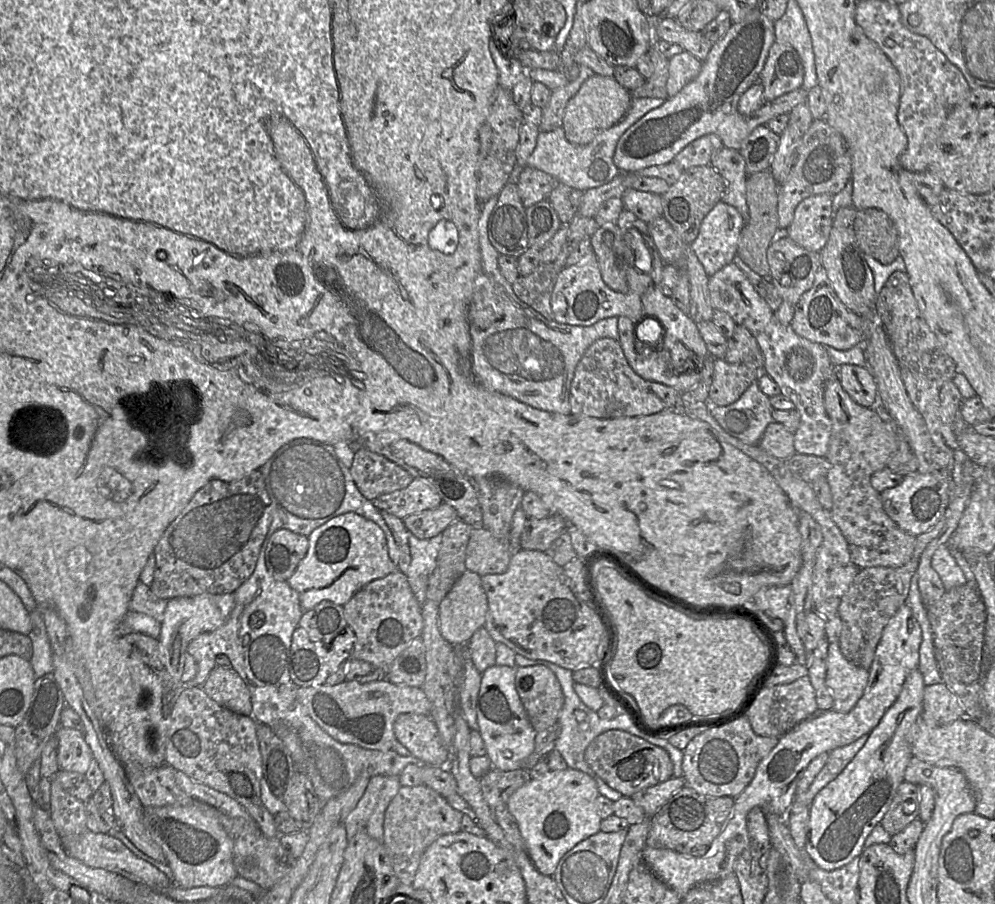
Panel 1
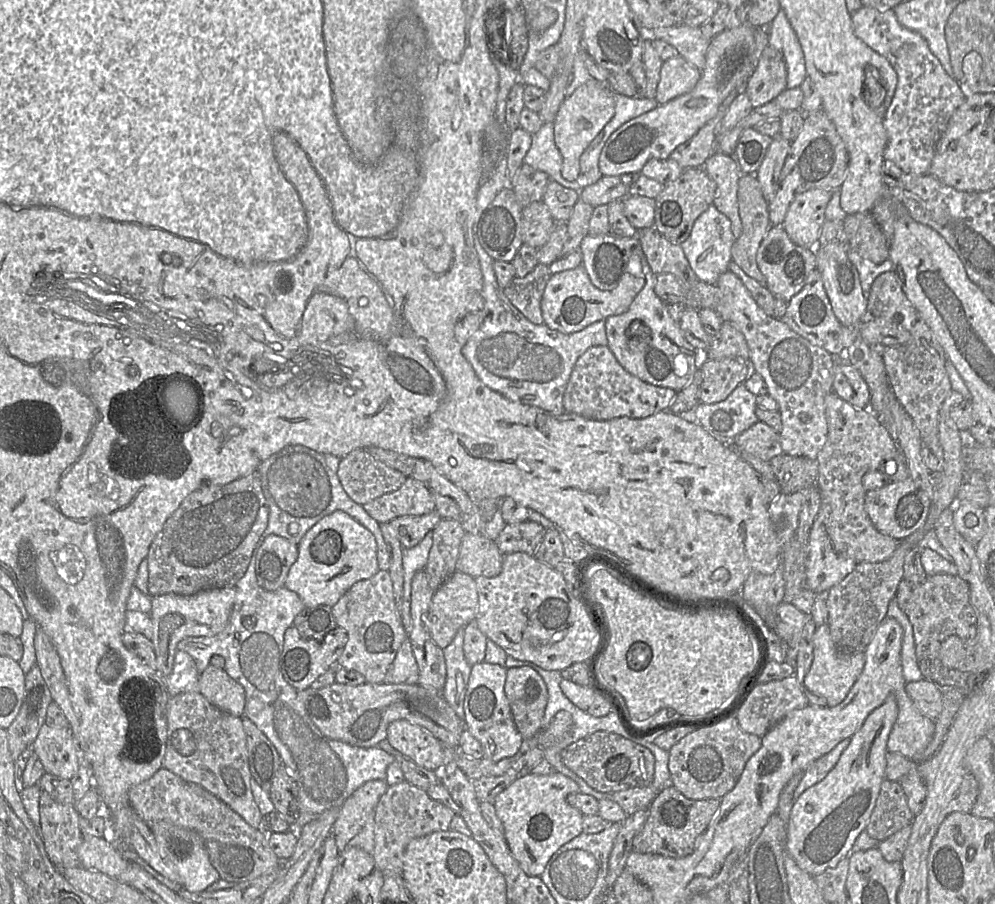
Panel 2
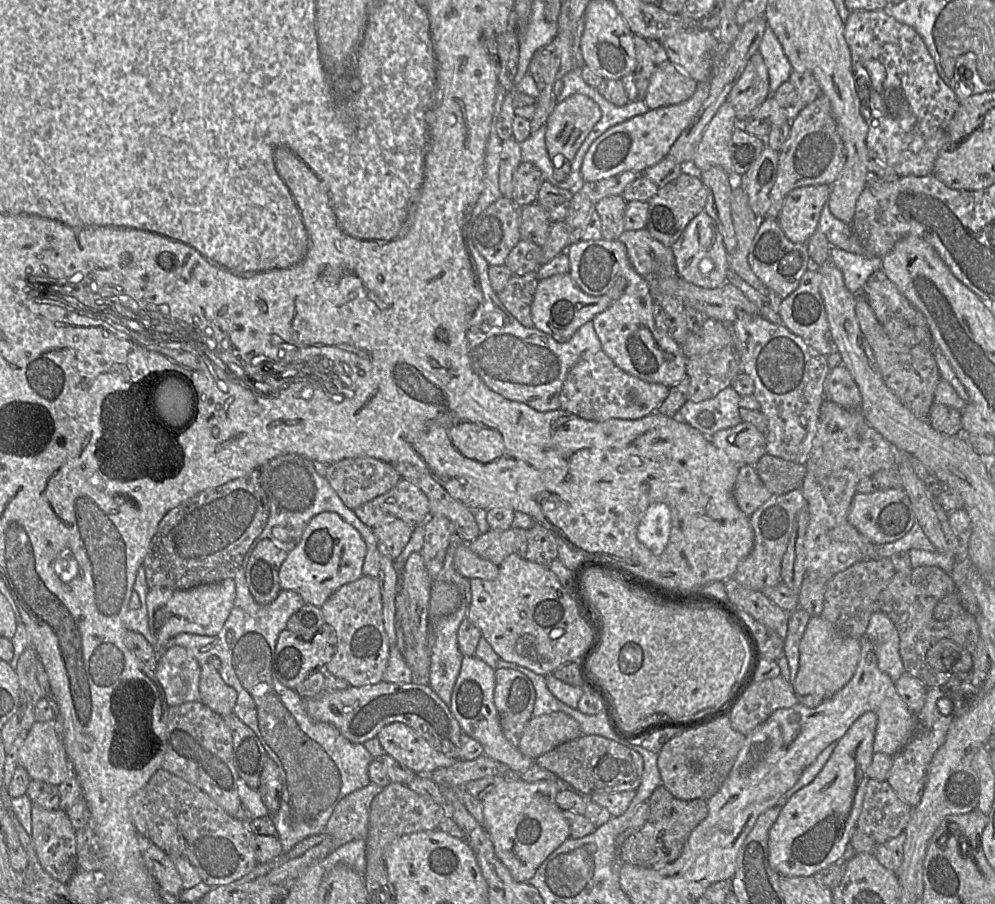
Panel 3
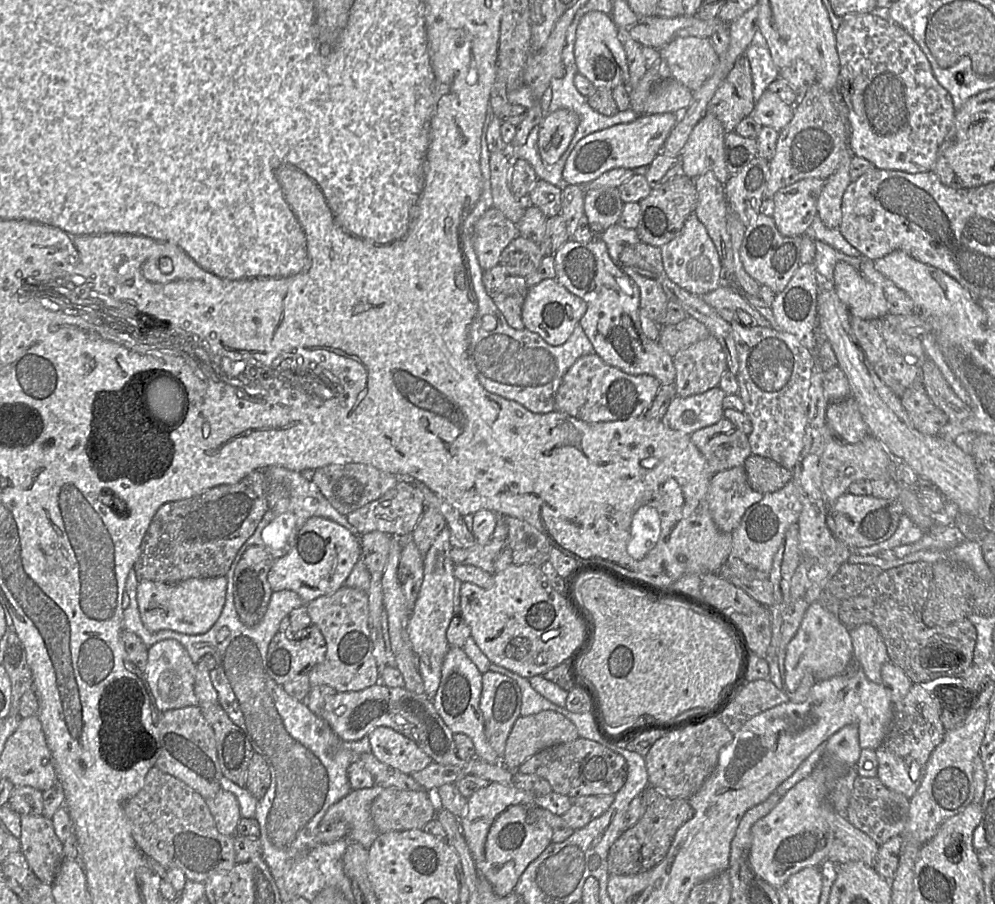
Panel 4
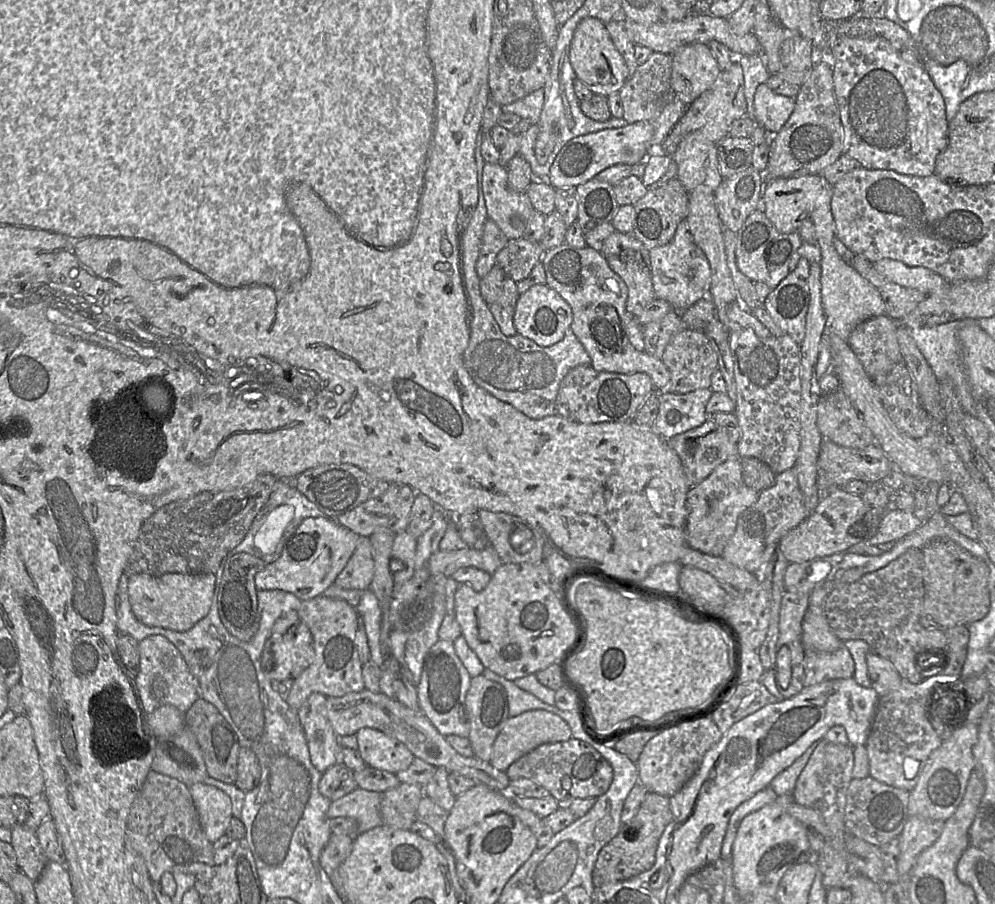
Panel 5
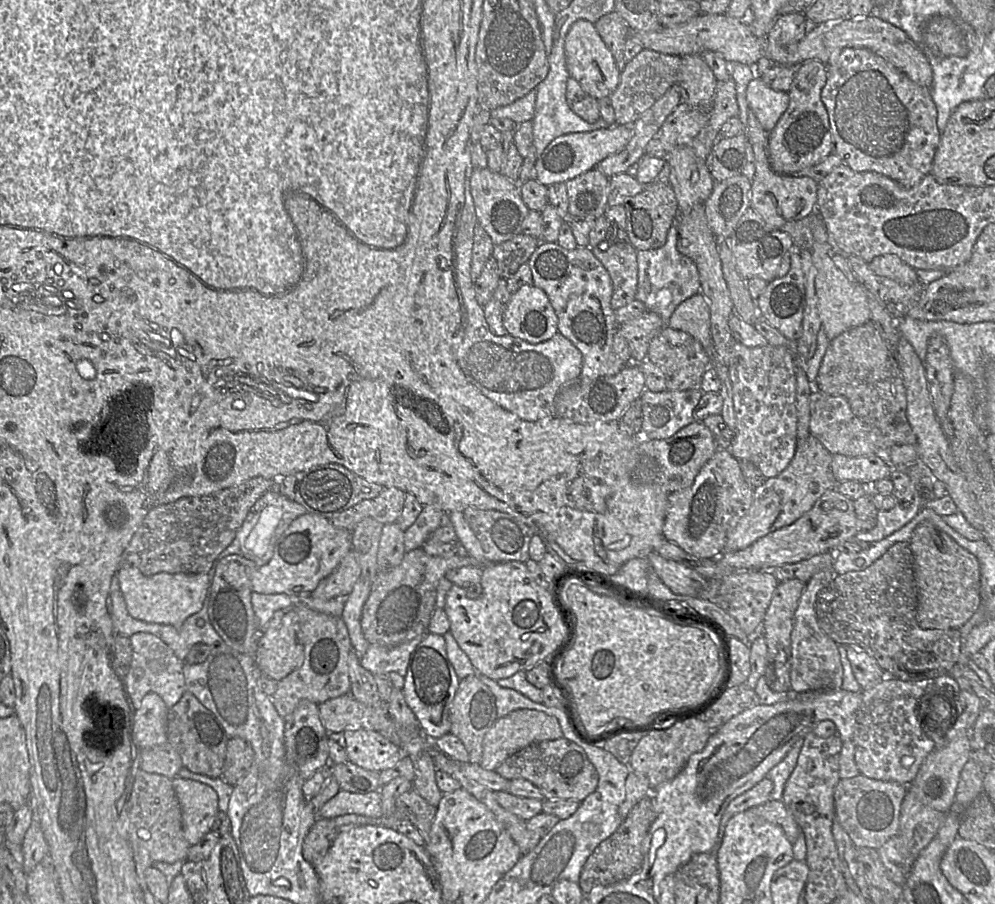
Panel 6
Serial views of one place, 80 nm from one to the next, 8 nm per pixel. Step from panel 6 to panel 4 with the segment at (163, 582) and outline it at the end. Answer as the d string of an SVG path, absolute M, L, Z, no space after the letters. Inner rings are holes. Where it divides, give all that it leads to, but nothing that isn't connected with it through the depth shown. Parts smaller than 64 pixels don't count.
M225 576L190 578L173 584L141 580L136 595L141 620L152 632L173 630L190 635L203 634L218 620L226 602L227 586Z

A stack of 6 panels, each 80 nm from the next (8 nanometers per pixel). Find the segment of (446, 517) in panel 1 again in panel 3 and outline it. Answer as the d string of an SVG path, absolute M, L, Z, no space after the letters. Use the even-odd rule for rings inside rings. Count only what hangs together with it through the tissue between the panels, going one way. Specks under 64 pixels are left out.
M402 520L380 525L373 529L373 533L382 557L389 557L395 561L409 542L414 527Z

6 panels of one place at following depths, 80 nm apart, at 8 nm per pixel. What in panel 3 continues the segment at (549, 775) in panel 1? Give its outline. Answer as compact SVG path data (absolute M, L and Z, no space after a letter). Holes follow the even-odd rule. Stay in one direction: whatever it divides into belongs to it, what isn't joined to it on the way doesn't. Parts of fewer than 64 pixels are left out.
M517 779L498 785L482 799L482 826L493 842L496 856L508 868L515 881L528 882L543 861L570 837L569 821L556 803L557 794L564 789L571 788L561 779L557 779L557 782L550 780L525 782Z

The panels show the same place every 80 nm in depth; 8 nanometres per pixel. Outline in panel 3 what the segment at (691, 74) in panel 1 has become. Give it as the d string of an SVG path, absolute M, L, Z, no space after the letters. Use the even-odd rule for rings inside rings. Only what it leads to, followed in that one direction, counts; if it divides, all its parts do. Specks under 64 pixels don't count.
M665 61L651 77L643 101L650 110L682 103L693 96L698 83L670 61Z

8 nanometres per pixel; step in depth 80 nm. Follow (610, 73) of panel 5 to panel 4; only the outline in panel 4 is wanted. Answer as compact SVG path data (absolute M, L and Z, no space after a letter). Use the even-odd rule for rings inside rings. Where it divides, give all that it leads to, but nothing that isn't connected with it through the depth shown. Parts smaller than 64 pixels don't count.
M590 11L581 18L574 45L574 58L578 73L585 76L596 88L613 90L628 83L628 64L625 50L618 39L618 27L610 14Z

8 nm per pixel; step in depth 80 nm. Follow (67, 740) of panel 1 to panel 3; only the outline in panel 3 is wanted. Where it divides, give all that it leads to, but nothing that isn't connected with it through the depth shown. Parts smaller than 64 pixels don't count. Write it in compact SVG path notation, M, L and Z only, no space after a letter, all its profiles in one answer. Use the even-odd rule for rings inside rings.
M36 721L17 752L18 766L24 767L31 780L40 780L59 785L73 773L58 724L56 722Z

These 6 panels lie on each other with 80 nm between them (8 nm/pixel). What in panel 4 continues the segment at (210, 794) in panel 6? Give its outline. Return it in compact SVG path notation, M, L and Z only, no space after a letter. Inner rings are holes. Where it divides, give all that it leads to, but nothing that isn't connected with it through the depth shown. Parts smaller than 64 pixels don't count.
M221 790L215 797L207 799L206 803L219 833L234 836L241 819L239 804L235 796L228 791Z

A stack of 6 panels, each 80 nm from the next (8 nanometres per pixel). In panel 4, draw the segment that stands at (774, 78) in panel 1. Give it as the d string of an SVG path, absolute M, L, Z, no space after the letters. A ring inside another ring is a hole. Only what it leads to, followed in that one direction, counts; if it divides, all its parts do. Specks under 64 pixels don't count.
M742 56L717 88L709 103L708 113L715 115L729 133L742 119L752 115L755 105L750 63Z

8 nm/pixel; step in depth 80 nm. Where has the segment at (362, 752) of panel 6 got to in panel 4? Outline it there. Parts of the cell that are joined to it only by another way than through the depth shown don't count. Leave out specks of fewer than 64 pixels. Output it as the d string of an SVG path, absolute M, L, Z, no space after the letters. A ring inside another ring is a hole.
M378 727L367 737L370 753L392 770L411 775L433 763L414 741L389 727Z

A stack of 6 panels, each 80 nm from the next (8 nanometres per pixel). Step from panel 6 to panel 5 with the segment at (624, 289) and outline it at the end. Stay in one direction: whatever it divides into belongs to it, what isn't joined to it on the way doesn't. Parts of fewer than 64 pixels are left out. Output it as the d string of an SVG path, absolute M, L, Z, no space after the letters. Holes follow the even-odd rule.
M628 252L628 258L623 260L620 254L606 255L607 262L610 268L622 278L628 288L628 297L626 302L626 308L628 312L637 316L642 311L643 307L656 299L655 291L653 288L652 277L650 268L643 261L642 256L639 252Z

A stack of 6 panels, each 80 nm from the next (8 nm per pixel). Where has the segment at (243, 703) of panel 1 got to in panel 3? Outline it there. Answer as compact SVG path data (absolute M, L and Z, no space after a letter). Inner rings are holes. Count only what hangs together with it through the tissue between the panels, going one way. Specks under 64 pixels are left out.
M207 663L201 667L199 694L200 701L213 712L221 716L232 714L237 693L223 681L219 671Z

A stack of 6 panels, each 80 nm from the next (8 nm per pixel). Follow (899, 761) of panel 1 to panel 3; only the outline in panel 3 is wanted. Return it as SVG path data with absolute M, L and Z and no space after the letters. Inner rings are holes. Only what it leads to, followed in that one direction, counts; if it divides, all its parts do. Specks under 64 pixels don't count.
M867 712L859 717L837 741L832 755L817 777L785 801L769 832L768 840L769 862L781 876L814 876L820 870L844 860L863 807L866 783L869 779L866 770L875 753L873 744L877 724L878 716L875 712Z

